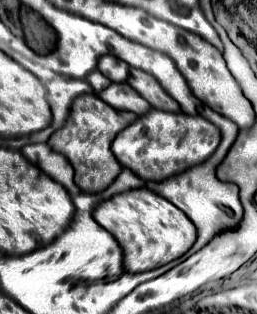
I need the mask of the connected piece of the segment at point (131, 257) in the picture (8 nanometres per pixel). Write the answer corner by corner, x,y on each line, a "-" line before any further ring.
147,188
121,192
101,202
93,216
119,242
123,250
123,266
133,274
147,272
181,258
197,240
193,222
169,200

